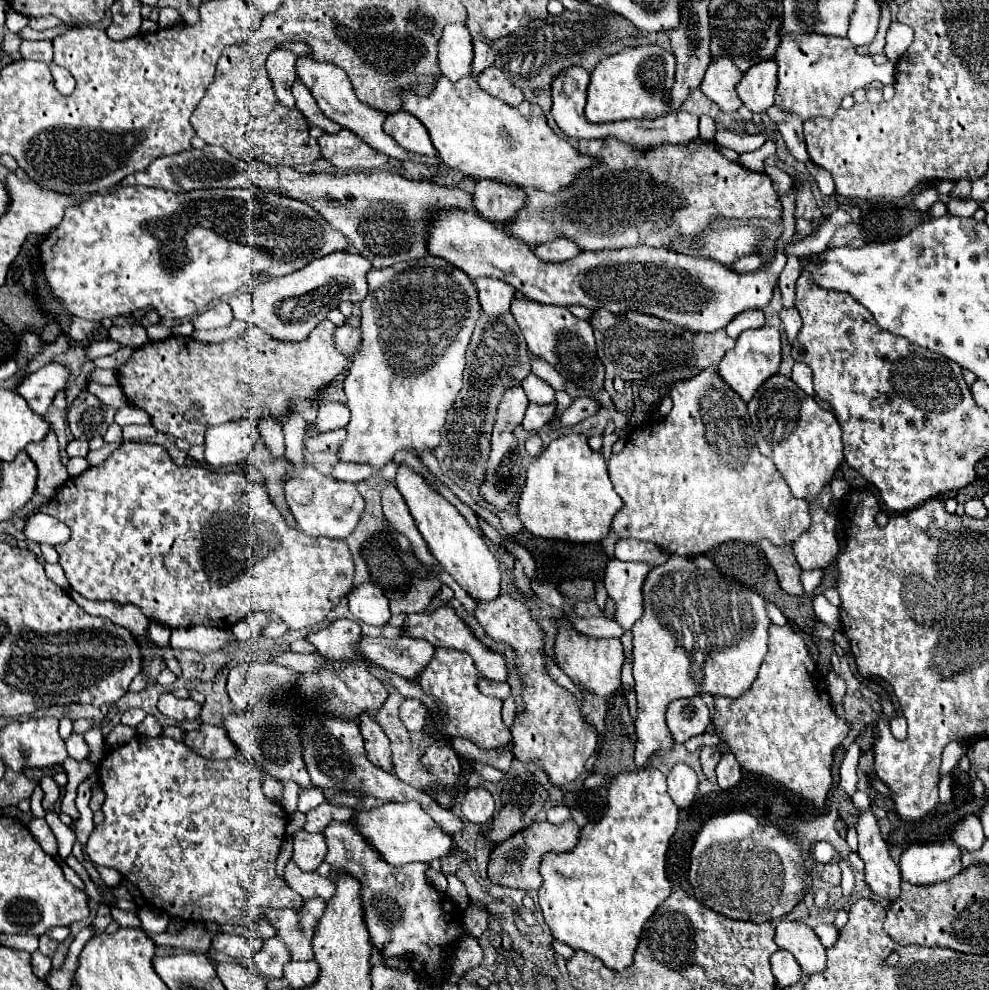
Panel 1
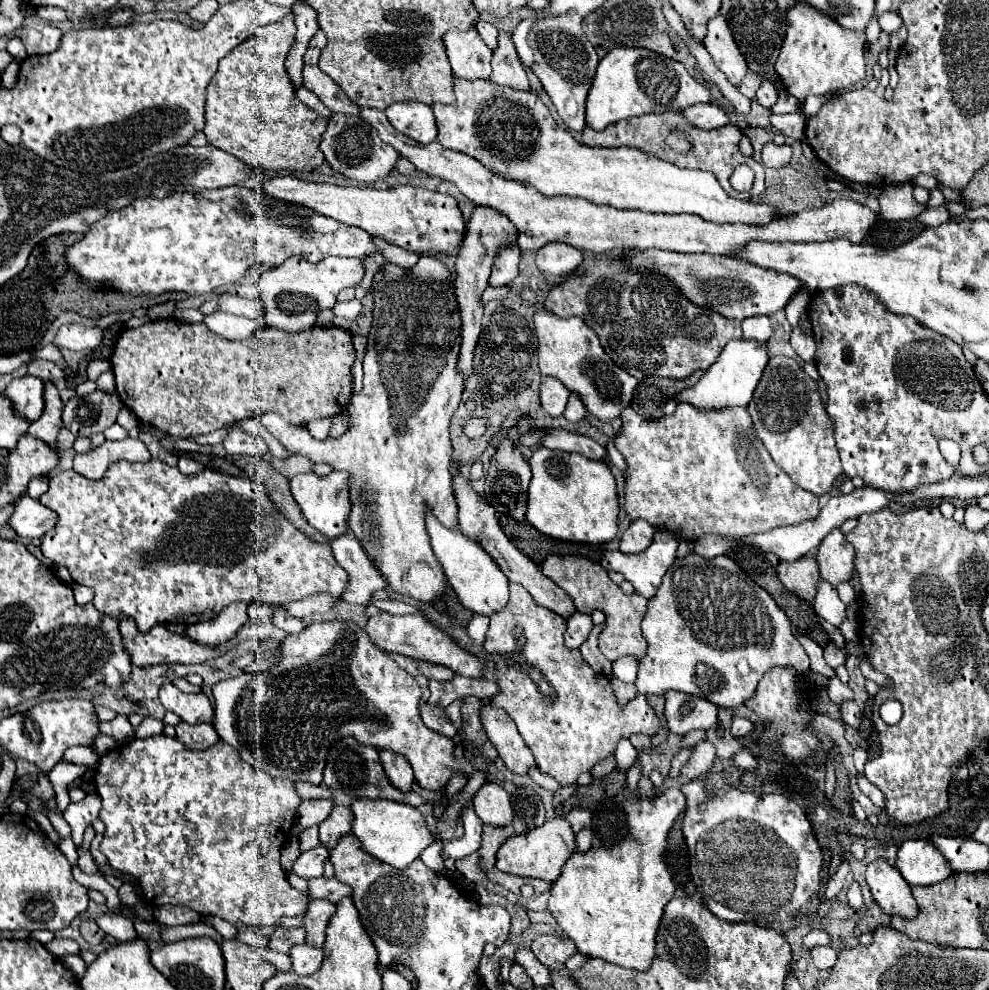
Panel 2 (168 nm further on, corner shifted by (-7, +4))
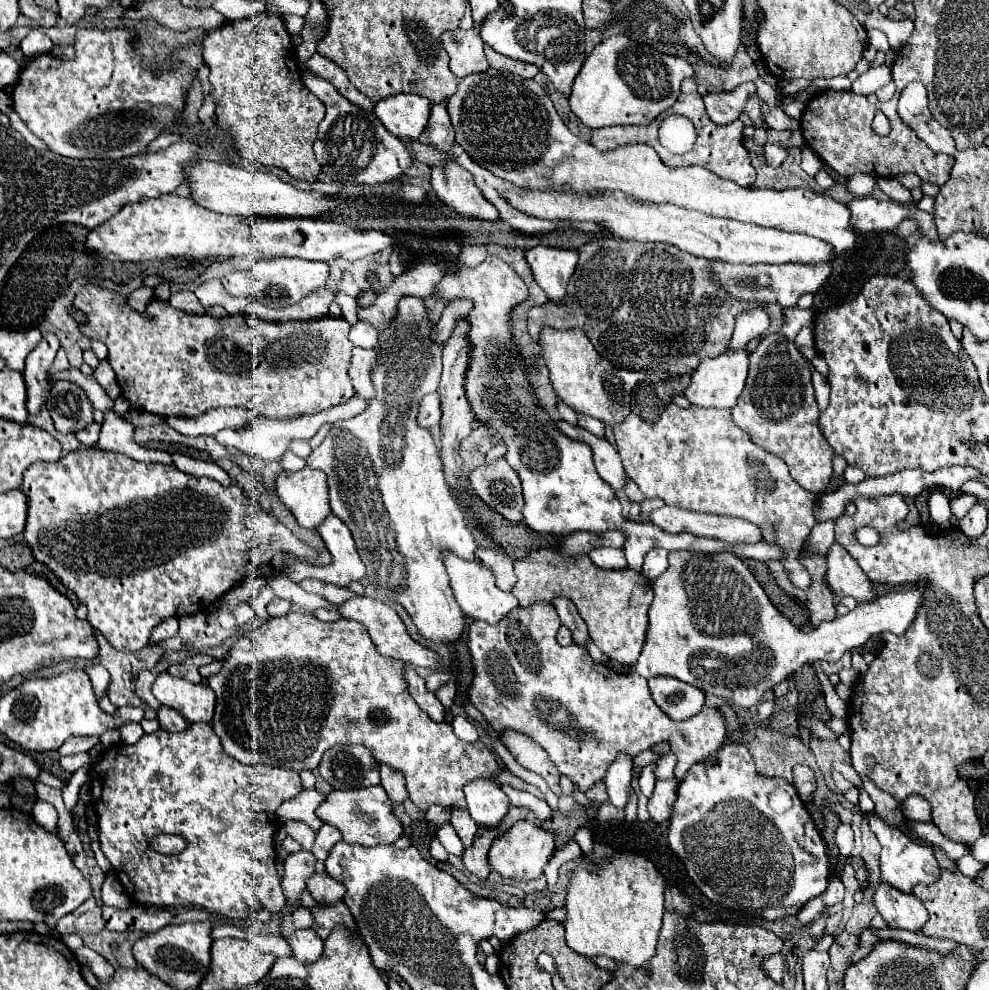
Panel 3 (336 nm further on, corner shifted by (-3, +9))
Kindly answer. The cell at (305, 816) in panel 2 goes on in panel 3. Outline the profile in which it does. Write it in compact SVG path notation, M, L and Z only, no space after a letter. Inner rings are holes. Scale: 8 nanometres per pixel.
M303 790L299 796L283 802L283 806L279 806L277 814L279 814L279 820L281 822L287 822L287 820L299 820L299 822L305 822L309 824L315 832L319 830L319 826L323 824L315 810L319 808L319 804L325 800L325 794L317 792L317 790Z

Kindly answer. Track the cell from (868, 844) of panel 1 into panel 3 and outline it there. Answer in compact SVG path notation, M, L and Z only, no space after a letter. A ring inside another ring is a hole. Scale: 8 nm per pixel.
M879 882L873 904L891 928L905 928L917 932L927 922L927 910L923 902L913 894L905 894L889 886L887 882Z

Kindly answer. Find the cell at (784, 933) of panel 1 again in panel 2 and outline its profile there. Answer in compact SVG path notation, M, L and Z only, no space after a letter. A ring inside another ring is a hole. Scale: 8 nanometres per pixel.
M829 945L811 949L811 961L819 971L829 971L835 965L835 959L837 959L837 955Z

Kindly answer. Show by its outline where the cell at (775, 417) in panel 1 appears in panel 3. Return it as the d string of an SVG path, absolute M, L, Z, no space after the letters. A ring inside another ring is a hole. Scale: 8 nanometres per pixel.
M785 308L783 320L785 324L781 332L777 336L765 336L753 350L747 386L731 414L735 424L745 430L757 446L779 456L789 466L789 474L799 486L813 494L821 494L833 474L833 450L817 426L819 406L815 400L809 366L793 344L799 330L813 324L813 312Z

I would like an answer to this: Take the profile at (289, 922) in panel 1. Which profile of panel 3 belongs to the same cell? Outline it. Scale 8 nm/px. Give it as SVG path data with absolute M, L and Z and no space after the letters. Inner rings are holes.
M335 902L335 904L315 904L313 908L309 908L313 914L313 930L317 932L317 936L321 940L325 940L331 930L339 924L347 924L349 928L355 930L355 920L351 918L351 912L347 910L345 902Z

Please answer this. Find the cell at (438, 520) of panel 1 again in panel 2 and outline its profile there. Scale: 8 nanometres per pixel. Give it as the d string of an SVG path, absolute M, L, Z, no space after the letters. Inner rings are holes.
M427 515L427 531L431 537L433 551L447 575L447 581L453 587L453 591L457 593L463 607L475 615L485 615L485 617L499 613L509 601L509 591L507 591L509 581L503 575L503 571L497 567L497 563L477 545L477 541L467 539L459 531L451 531L451 529L443 527L431 515Z

